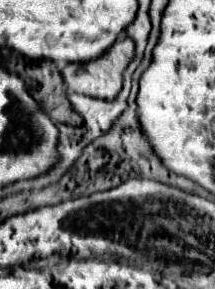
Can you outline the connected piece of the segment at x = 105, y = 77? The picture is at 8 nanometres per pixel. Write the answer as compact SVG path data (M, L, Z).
M120 37L96 61L76 65L68 63L62 69L62 79L74 93L112 99L122 89L122 71L130 63L132 53L134 53L134 41L130 37Z

